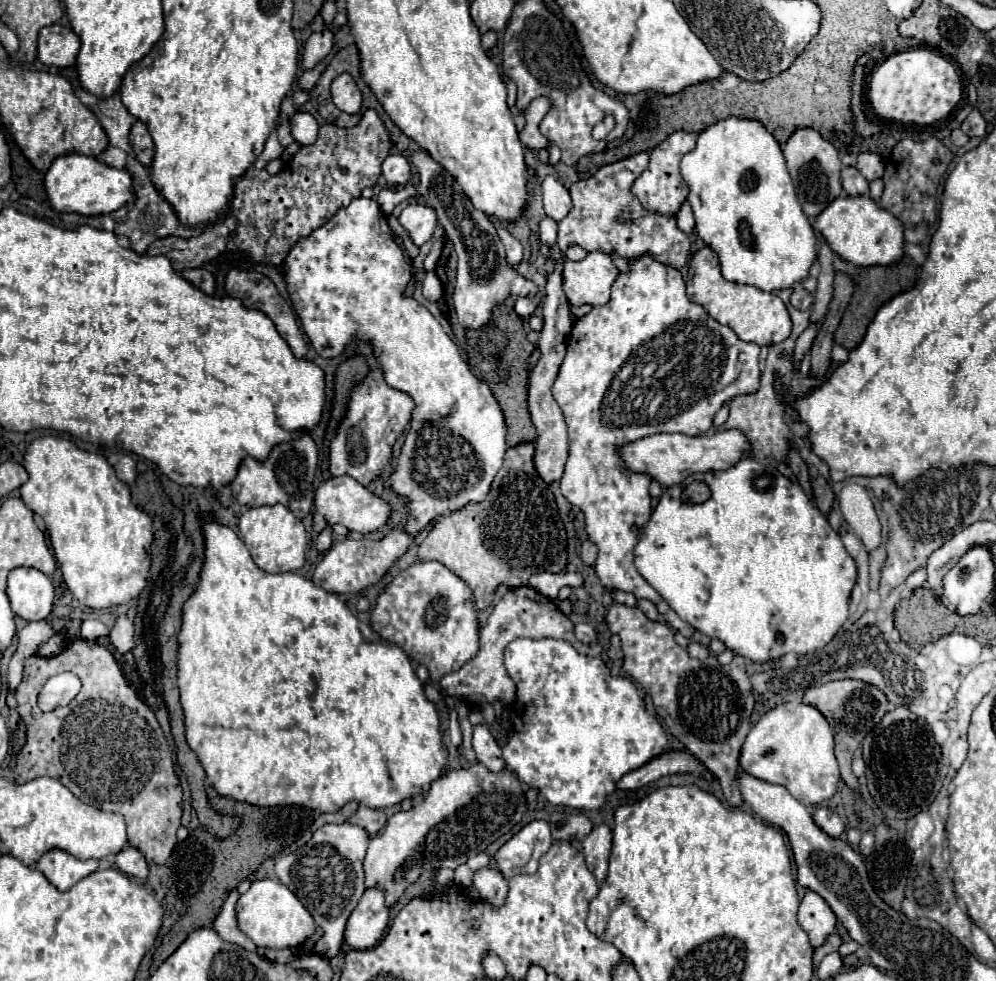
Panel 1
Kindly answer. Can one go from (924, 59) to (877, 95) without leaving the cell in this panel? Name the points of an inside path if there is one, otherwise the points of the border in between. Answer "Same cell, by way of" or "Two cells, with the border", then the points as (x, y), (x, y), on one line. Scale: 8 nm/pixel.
Same cell, by way of (877, 91)

